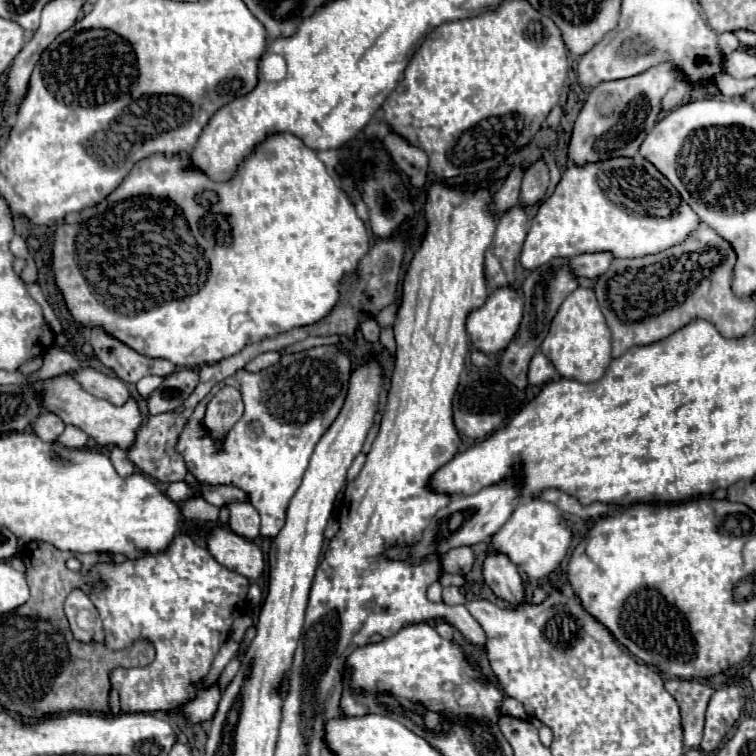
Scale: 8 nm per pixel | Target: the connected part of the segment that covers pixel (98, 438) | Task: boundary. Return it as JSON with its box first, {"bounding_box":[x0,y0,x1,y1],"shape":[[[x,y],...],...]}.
{"bounding_box":[30,375,142,451],"shape":[[[58,375],[54,379],[36,381],[36,383],[30,383],[30,387],[44,393],[44,407],[48,411],[56,413],[64,423],[76,425],[82,431],[86,431],[98,445],[118,445],[124,451],[128,451],[134,445],[136,433],[142,425],[142,413],[134,397],[130,397],[124,405],[114,405],[92,393],[84,393],[84,389],[80,389],[80,385],[72,381],[72,377],[68,375]]]}

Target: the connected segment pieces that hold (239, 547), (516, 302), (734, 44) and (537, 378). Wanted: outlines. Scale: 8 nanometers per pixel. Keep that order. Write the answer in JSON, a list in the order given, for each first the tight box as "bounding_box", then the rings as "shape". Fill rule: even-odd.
[{"bounding_box":[206,527,264,579],"shape":[[[218,527],[208,535],[206,543],[212,557],[226,569],[232,569],[248,579],[258,579],[262,575],[264,555],[254,541]]]},{"bounding_box":[466,287,524,353],"shape":[[[500,287],[494,293],[490,293],[486,303],[482,307],[470,311],[470,315],[466,319],[466,331],[470,335],[472,345],[482,353],[504,351],[518,331],[518,325],[522,321],[522,307],[524,307],[524,301],[514,289]]]},{"bounding_box":[718,37,740,53],"shape":[[[718,37],[718,49],[720,53],[732,53],[734,49],[740,47],[740,41],[736,41],[736,37]]]},{"bounding_box":[528,353,556,385],"shape":[[[536,353],[530,361],[530,371],[528,371],[528,381],[532,385],[544,385],[548,381],[552,381],[556,377],[556,369],[550,363],[548,357],[544,357],[542,353]]]}]

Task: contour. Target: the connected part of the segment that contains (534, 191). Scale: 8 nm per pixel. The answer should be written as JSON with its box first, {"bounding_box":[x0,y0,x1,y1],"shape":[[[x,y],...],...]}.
{"bounding_box":[522,159,550,205],"shape":[[[538,159],[536,163],[532,163],[526,173],[524,173],[524,181],[522,181],[522,205],[534,205],[538,203],[550,183],[550,175],[548,175],[548,165],[544,159]]]}

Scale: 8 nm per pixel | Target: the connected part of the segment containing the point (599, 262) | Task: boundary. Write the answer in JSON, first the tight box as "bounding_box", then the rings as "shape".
{"bounding_box":[570,251,614,277],"shape":[[[598,251],[598,253],[584,253],[584,255],[578,255],[570,261],[574,273],[578,277],[600,277],[602,273],[606,273],[606,269],[610,267],[614,255],[610,251]]]}

